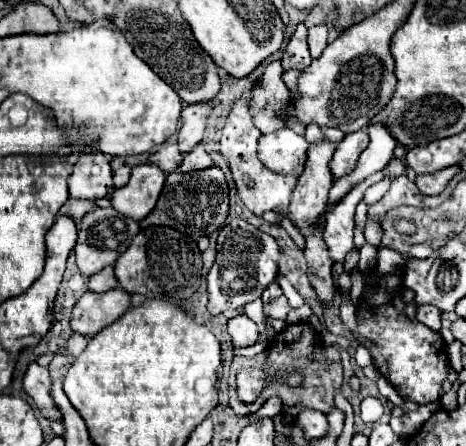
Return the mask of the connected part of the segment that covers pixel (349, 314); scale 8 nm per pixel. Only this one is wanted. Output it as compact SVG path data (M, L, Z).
M342 301L340 305L340 318L345 326L354 333L357 328L356 308L352 301Z

